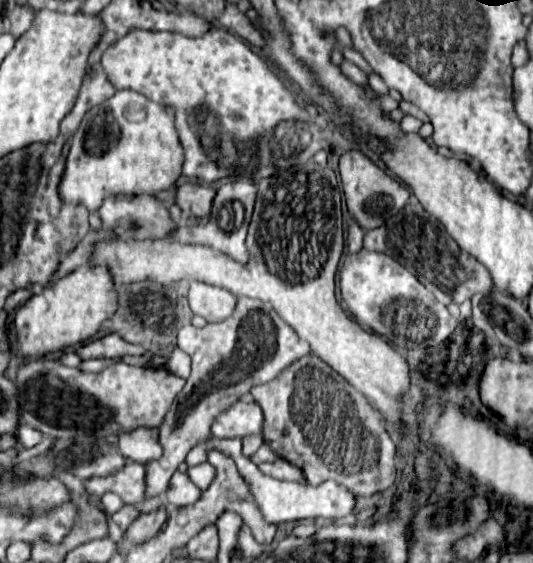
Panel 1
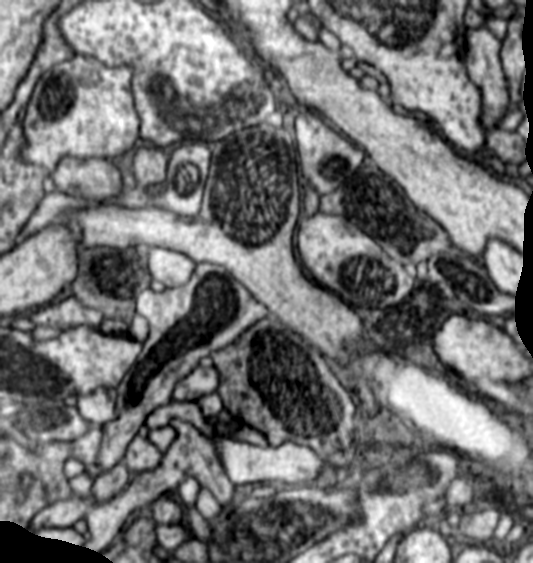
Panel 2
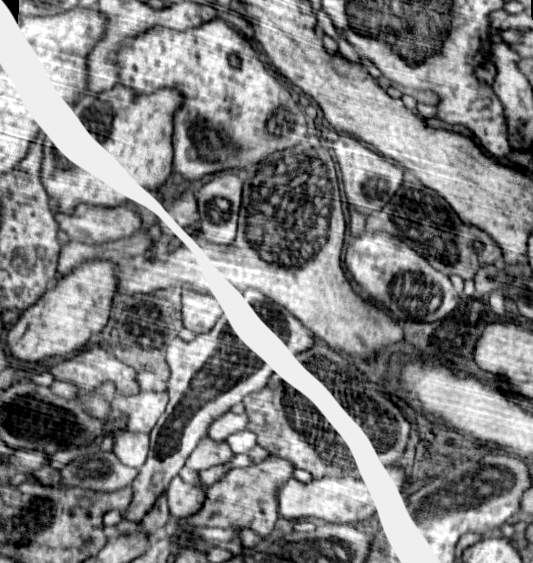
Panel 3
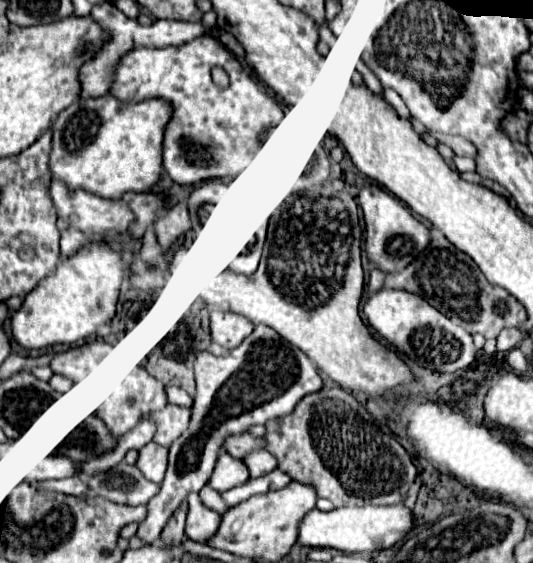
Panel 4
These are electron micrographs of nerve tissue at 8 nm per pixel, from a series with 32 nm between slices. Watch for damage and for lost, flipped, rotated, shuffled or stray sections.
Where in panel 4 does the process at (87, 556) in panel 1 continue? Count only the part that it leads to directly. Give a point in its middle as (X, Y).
(139, 562)

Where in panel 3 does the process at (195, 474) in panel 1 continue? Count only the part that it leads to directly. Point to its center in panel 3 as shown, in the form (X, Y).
(208, 476)

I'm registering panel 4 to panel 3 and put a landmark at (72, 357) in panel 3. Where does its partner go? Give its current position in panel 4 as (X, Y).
(75, 351)

